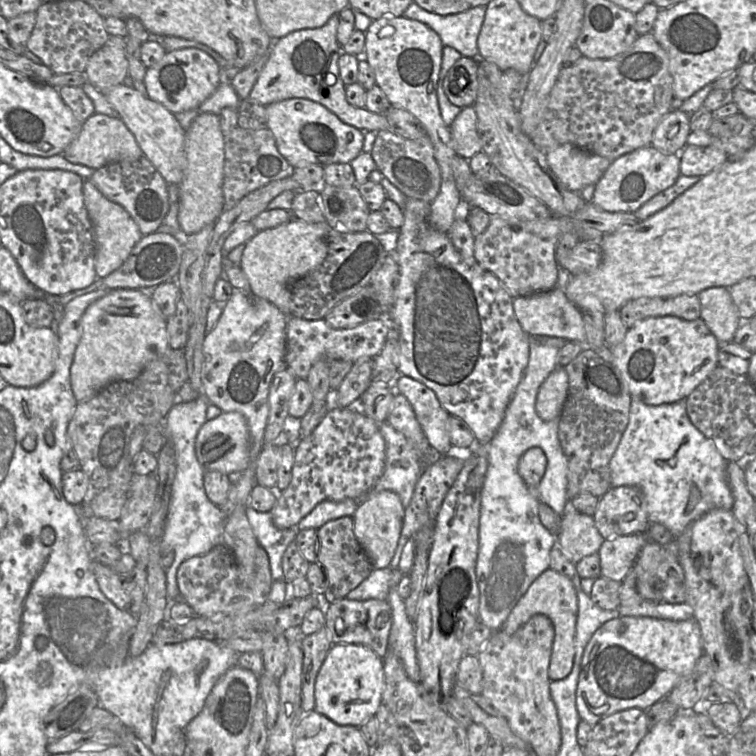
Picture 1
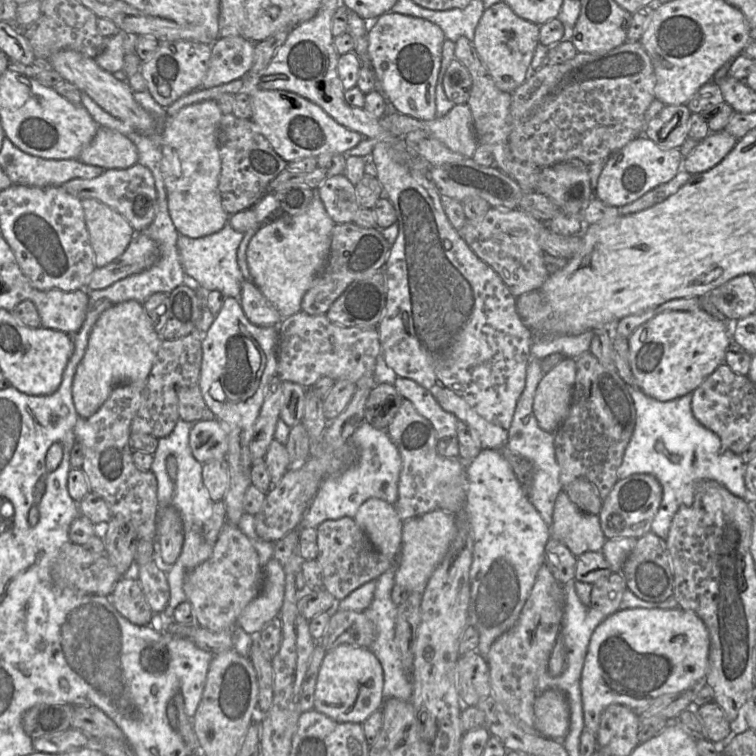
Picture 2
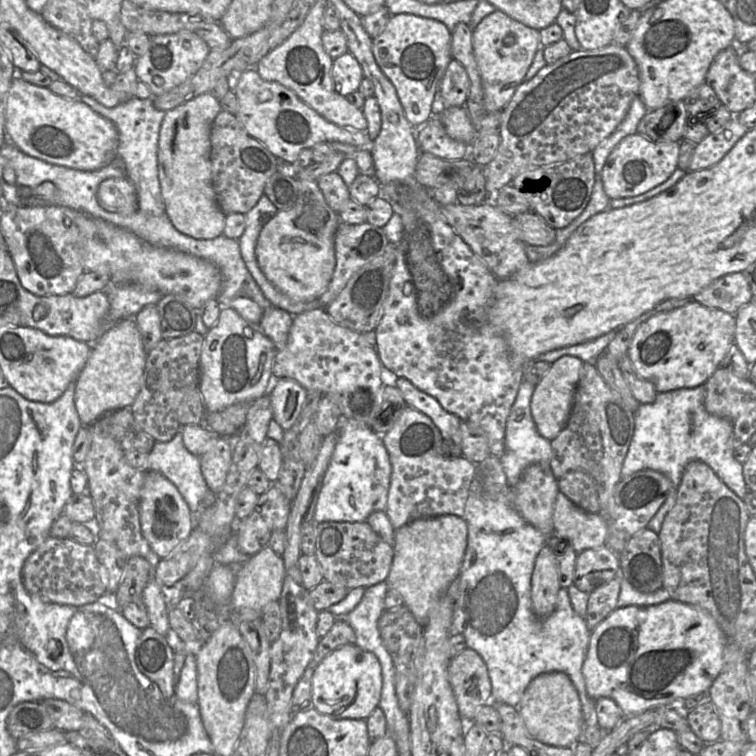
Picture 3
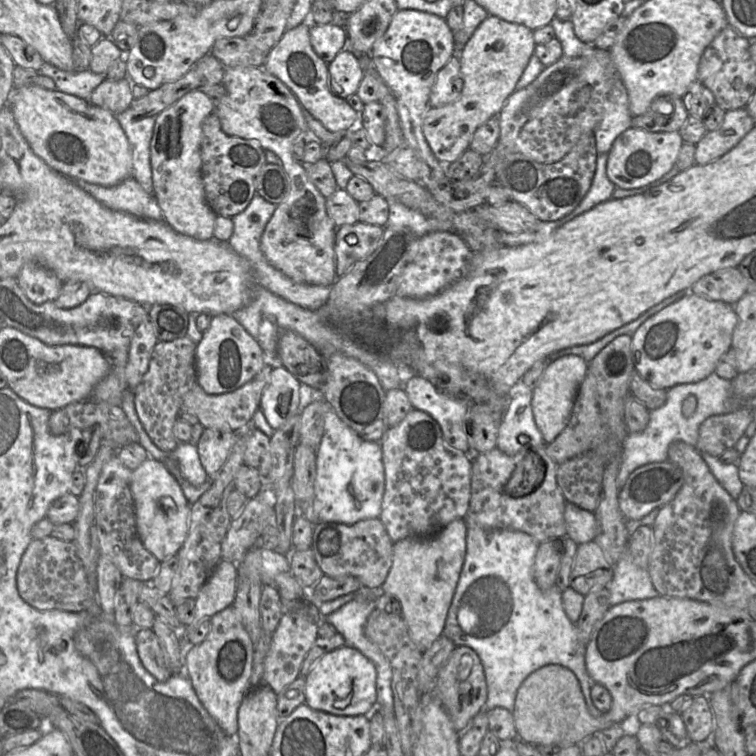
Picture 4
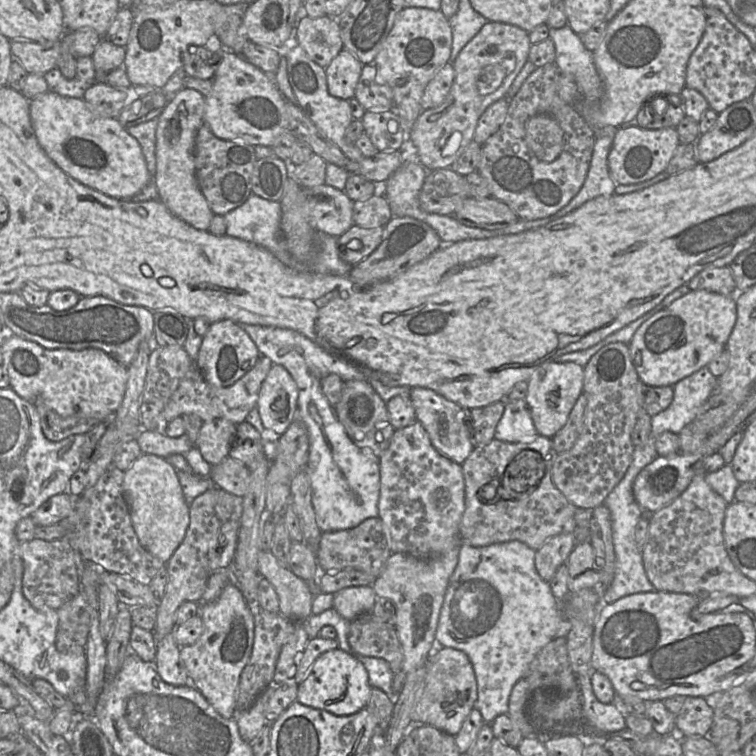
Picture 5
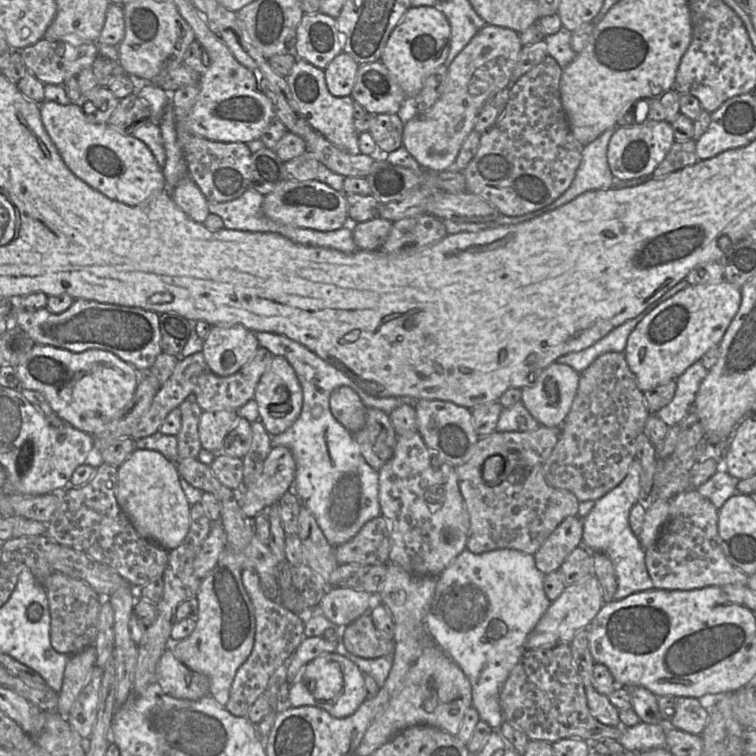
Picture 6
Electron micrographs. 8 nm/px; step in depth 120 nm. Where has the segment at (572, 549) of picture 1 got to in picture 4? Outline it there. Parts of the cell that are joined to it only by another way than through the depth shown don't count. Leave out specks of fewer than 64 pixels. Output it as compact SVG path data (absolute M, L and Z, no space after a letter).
M566 502L564 519L567 537L572 539L577 545L594 541L598 532L597 520L594 512Z

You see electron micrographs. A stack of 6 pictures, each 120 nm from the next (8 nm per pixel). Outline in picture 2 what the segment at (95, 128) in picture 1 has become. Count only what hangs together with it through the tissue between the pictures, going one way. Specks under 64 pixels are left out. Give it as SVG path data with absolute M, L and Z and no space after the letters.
M98 127L92 141L78 156L83 164L109 169L127 169L138 163L134 143L118 131Z

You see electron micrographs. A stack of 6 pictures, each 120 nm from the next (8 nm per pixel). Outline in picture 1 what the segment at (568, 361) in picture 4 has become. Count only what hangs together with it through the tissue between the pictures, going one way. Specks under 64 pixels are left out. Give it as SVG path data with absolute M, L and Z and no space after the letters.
M558 366L541 384L536 398L536 412L543 421L560 417L568 386L568 374L564 366Z

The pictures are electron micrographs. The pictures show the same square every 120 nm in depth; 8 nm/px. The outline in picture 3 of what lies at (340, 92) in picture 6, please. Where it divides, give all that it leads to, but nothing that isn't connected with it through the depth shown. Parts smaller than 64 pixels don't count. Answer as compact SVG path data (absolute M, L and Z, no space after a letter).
M346 51L333 60L331 76L335 91L347 96L358 90L364 74L356 58Z

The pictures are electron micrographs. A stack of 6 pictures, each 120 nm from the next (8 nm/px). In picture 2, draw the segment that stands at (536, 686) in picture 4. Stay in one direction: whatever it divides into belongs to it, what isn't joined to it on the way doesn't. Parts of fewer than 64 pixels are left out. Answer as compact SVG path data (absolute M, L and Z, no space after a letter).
M549 689L538 695L534 703L534 729L541 735L562 741L570 725L570 710L565 695Z

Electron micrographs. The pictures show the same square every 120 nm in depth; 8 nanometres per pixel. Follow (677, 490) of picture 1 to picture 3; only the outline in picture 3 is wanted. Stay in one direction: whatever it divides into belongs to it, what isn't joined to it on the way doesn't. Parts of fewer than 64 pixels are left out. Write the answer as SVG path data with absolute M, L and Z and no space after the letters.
M704 385L658 393L653 403L641 404L635 411L635 429L623 462L621 477L650 469L663 473L671 482L669 494L647 527L659 533L666 514L674 506L677 489L686 465L699 460L709 465L717 476L741 499L748 492L743 464L734 457L733 424L708 413L704 407Z

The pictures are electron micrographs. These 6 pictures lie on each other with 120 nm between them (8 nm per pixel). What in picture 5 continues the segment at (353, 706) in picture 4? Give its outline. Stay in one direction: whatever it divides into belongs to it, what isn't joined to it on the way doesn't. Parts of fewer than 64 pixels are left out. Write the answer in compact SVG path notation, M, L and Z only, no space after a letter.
M339 647L321 654L298 686L297 702L337 716L357 713L367 707L372 687L361 661Z

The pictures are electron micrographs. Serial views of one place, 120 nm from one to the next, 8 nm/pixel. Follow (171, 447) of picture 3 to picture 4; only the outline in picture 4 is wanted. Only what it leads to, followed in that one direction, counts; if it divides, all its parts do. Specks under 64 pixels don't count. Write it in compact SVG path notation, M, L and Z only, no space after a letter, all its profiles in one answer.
M180 442L170 456L176 461L183 478L193 486L200 486L209 480L201 464L196 445Z

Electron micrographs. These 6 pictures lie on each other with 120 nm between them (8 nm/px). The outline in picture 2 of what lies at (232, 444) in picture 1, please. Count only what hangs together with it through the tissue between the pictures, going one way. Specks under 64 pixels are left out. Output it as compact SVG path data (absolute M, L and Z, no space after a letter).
M200 420L193 424L189 444L194 458L201 464L226 458L228 437L224 426L217 420Z

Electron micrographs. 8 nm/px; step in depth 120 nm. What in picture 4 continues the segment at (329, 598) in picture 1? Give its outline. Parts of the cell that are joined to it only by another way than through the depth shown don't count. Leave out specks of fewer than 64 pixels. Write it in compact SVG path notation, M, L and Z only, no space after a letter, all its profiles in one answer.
M371 518L352 525L338 522L317 522L313 527L311 550L324 575L331 577L354 576L360 580L363 588L380 590L392 565L393 544L380 519Z

